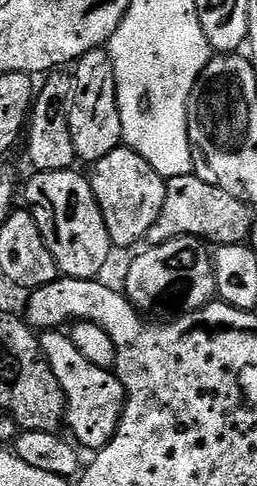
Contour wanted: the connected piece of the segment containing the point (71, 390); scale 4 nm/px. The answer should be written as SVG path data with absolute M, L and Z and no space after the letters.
M61 330L42 331L39 336L41 349L65 395L65 424L73 431L72 439L82 449L99 450L107 446L115 434L125 405L125 391L119 377L108 368L87 362L87 358L79 354L72 335L65 333L64 336L63 333Z

